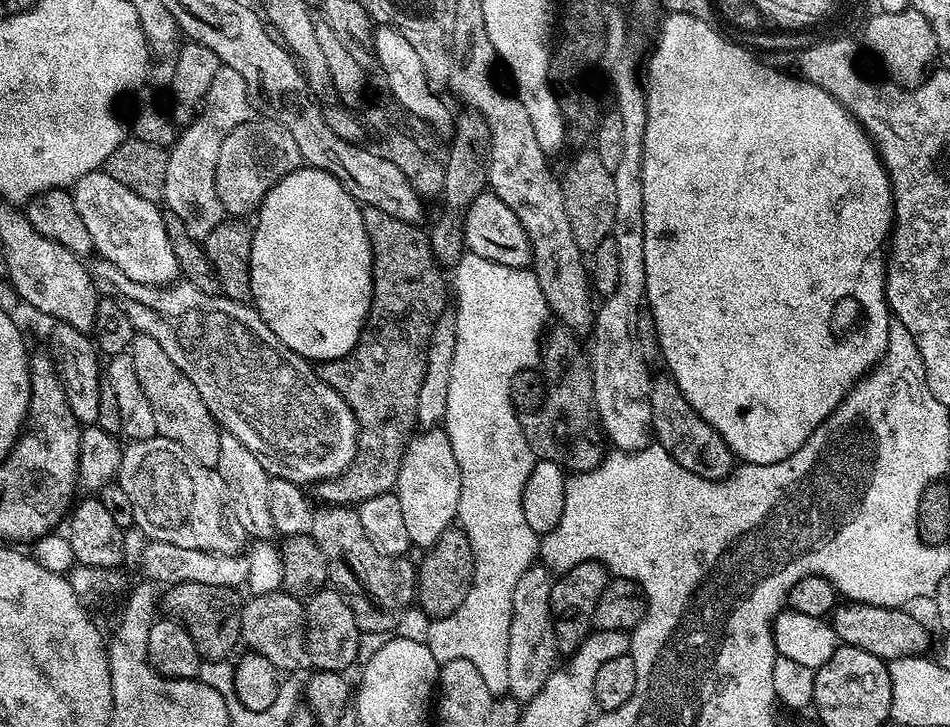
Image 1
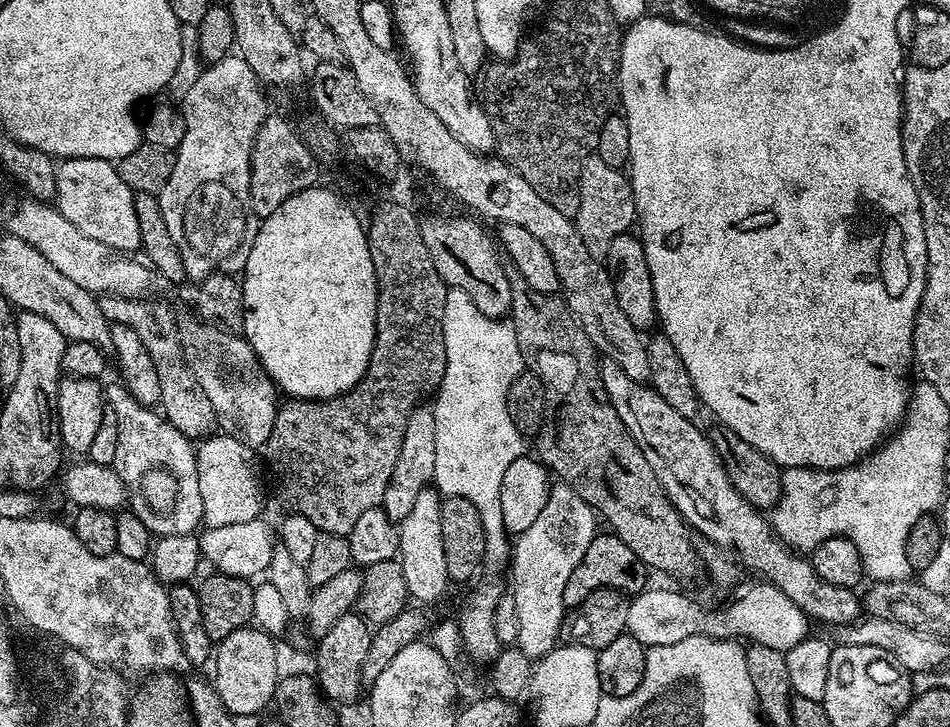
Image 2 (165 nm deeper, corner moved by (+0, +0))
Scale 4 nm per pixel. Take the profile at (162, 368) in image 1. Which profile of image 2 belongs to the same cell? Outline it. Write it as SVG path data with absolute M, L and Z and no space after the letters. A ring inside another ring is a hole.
M101 295L99 302L102 314L109 322L129 324L138 338L142 338L142 346L150 353L150 359L158 370L158 382L162 382L162 398L159 407L168 423L184 436L189 438L207 438L213 435L217 427L214 406L210 406L210 398L206 398L206 390L198 386L198 380L192 376L190 366L184 357L184 348L180 344L178 319L168 304L153 298L137 298L131 300L125 296Z

